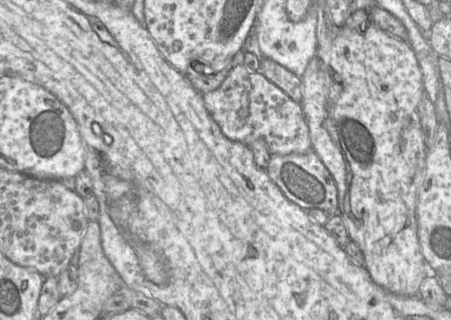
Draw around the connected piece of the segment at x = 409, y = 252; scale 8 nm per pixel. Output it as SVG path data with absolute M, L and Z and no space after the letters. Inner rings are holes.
M370 22L364 32L341 27L328 51L317 51L301 77L301 107L312 150L333 177L341 215L348 235L364 256L373 282L396 295L419 296L419 287L432 271L421 252L416 204L425 177L427 149L418 115L423 81L409 43Z

